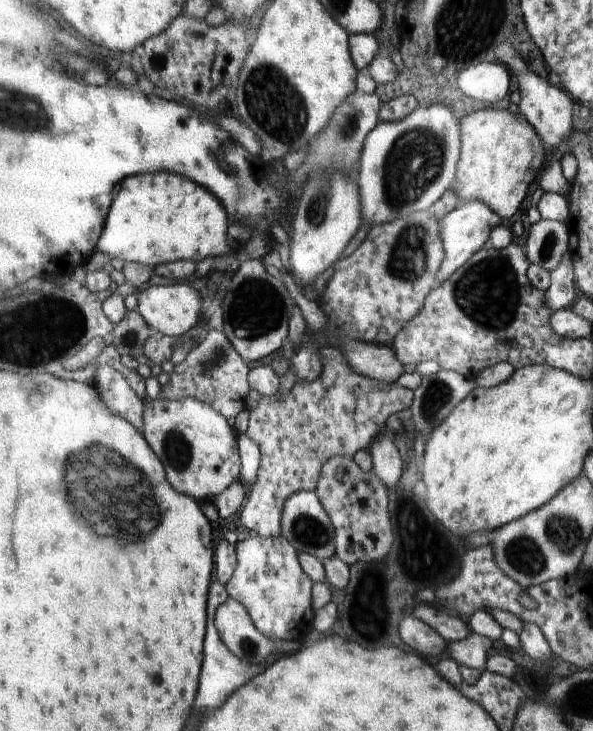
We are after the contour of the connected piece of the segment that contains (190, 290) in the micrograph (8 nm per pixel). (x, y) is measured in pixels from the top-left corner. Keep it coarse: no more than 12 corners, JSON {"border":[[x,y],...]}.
{"border":[[188,284],[140,289],[136,310],[154,331],[179,337],[199,322]]}

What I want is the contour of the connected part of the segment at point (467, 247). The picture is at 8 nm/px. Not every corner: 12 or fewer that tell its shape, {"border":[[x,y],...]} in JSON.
{"border":[[466,201],[441,218],[439,285],[488,245],[498,216]]}

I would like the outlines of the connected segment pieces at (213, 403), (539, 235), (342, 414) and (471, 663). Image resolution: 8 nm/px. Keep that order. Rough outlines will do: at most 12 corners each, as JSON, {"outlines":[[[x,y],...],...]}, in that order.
{"outlines":[[[208,326],[158,396],[191,398],[238,435],[248,363]],[[534,223],[529,264],[552,272],[568,250],[566,223]],[[339,346],[246,434],[260,464],[240,511],[281,536],[292,493],[333,456],[368,450],[413,390],[355,373]],[[474,632],[447,643],[450,659],[480,672],[491,653]]]}

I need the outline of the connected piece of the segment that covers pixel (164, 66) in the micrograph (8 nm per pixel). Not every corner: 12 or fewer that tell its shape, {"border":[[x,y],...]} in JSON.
{"border":[[174,17],[141,62],[170,101],[215,108],[257,22]]}

